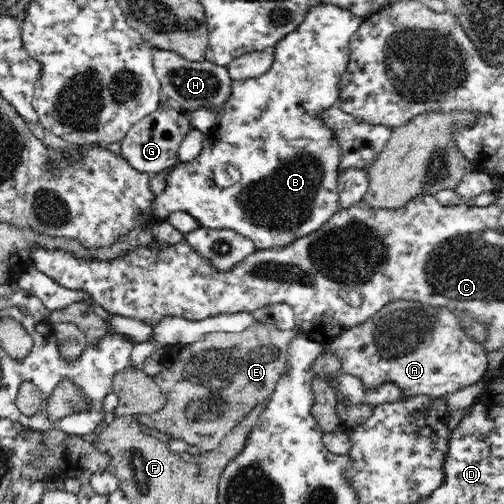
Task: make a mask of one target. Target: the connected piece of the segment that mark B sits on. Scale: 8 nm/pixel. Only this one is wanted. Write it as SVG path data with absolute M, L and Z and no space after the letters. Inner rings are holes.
M313 1L309 4L309 12L306 18L296 30L290 32L290 35L284 36L277 44L274 44L273 52L274 60L270 70L258 78L250 78L242 81L232 81L231 90L232 95L226 102L224 108L219 116L219 121L216 126L212 127L207 133L206 140L203 142L201 153L193 160L180 162L175 165L166 174L166 188L154 198L154 215L160 222L166 221L167 216L171 212L182 211L190 213L198 222L200 226L213 229L230 229L236 231L238 234L249 238L254 242L254 246L258 250L266 250L270 248L285 248L294 243L294 240L308 236L310 232L317 231L322 228L325 222L328 222L332 215L340 210L339 206L339 164L341 159L341 148L331 128L328 128L324 121L318 116L324 109L338 105L340 97L340 81L341 76L346 72L350 56L350 40L361 27L364 22L363 17L356 16L348 10L344 10L333 4L315 4ZM218 163L224 164L229 170L240 172L241 178L234 185L220 188L214 183L214 172L218 170Z

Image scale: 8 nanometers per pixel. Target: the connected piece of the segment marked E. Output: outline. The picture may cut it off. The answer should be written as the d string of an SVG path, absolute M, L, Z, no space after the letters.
M256 322L247 330L237 332L208 332L190 344L172 345L160 357L163 369L153 380L166 395L166 405L158 412L147 415L133 415L141 424L156 429L160 433L181 439L189 446L197 446L201 451L218 449L223 439L236 428L254 408L266 404L275 391L276 383L286 368L285 354L290 342L301 334L298 328L280 331L272 325Z

